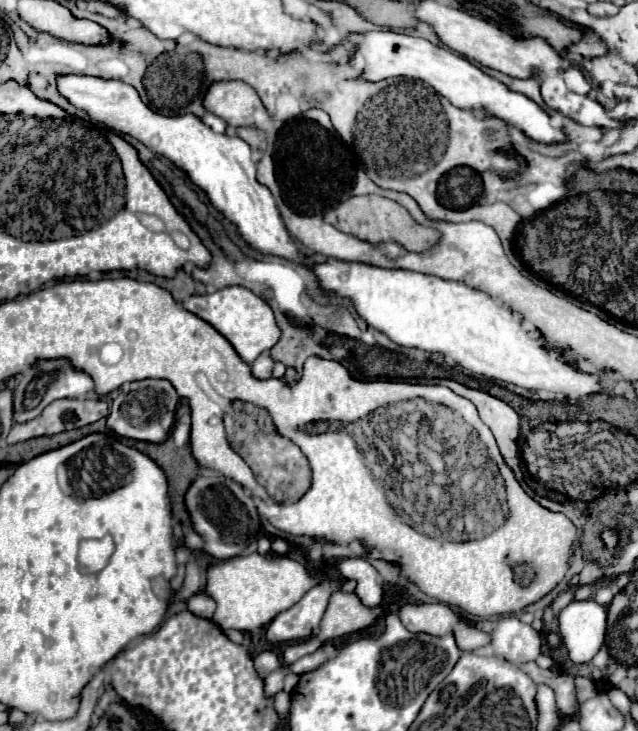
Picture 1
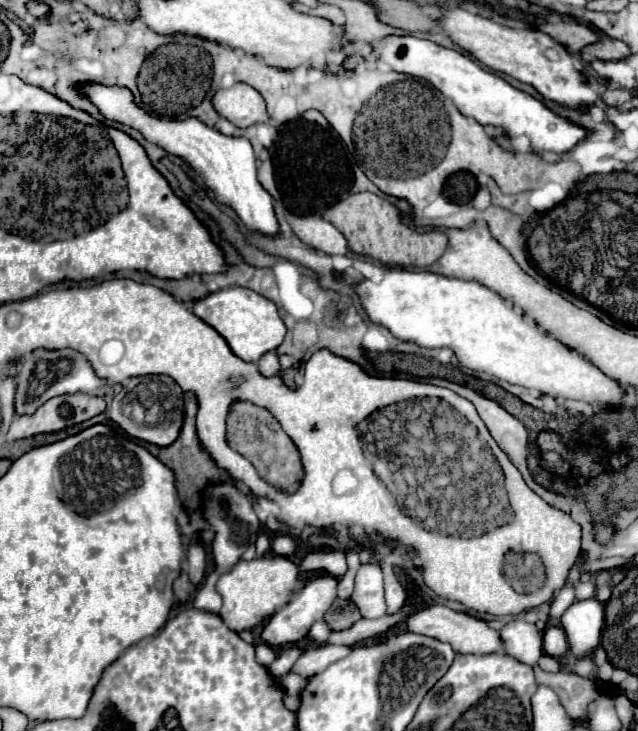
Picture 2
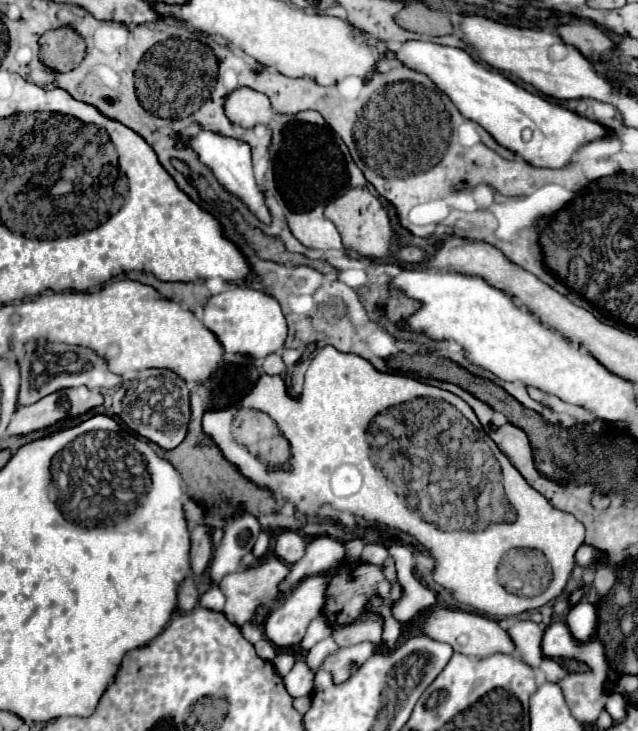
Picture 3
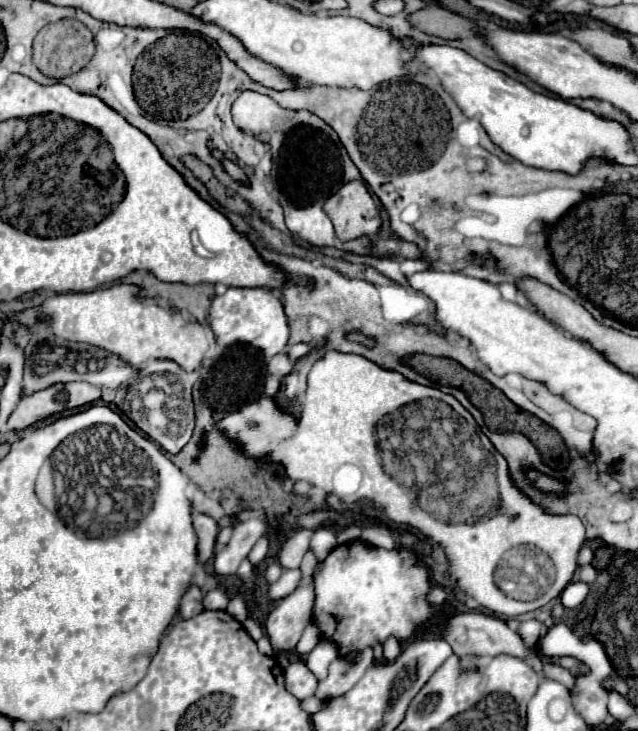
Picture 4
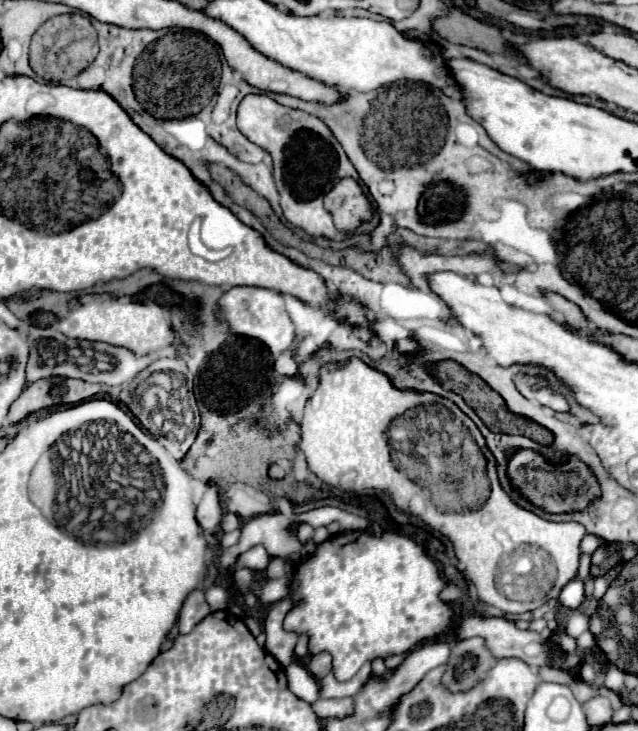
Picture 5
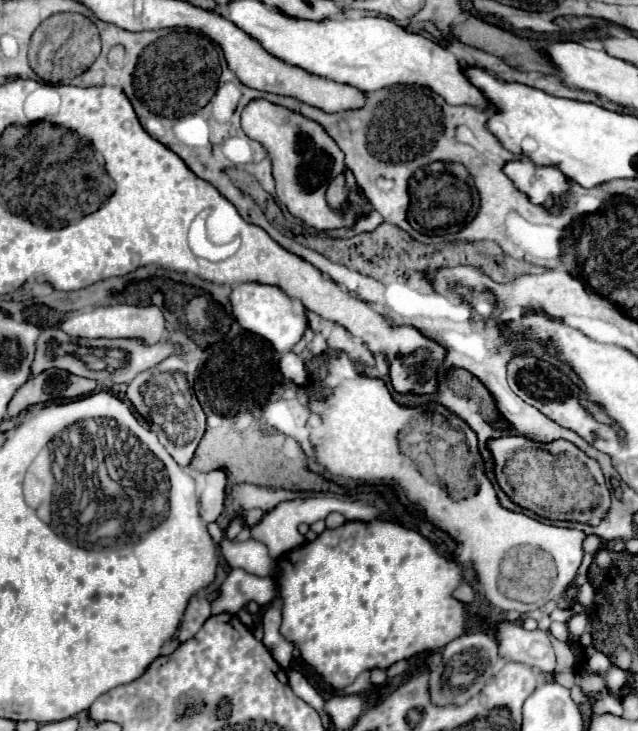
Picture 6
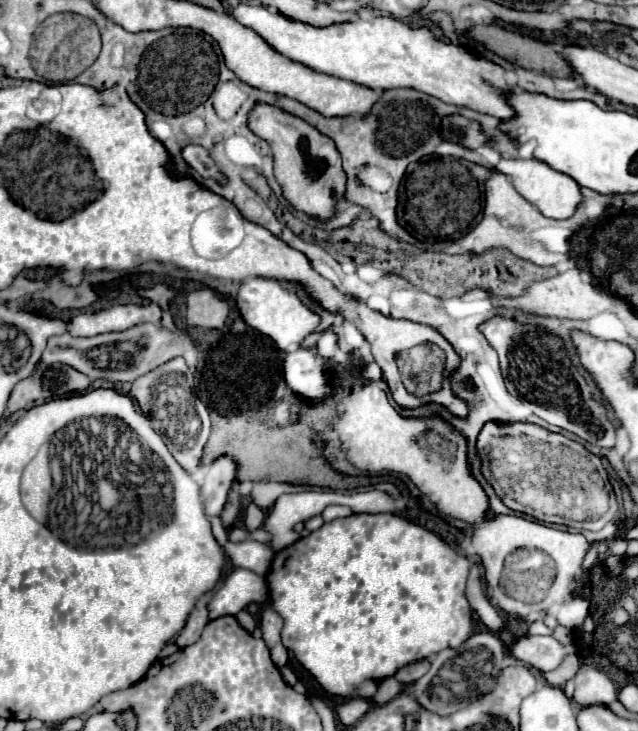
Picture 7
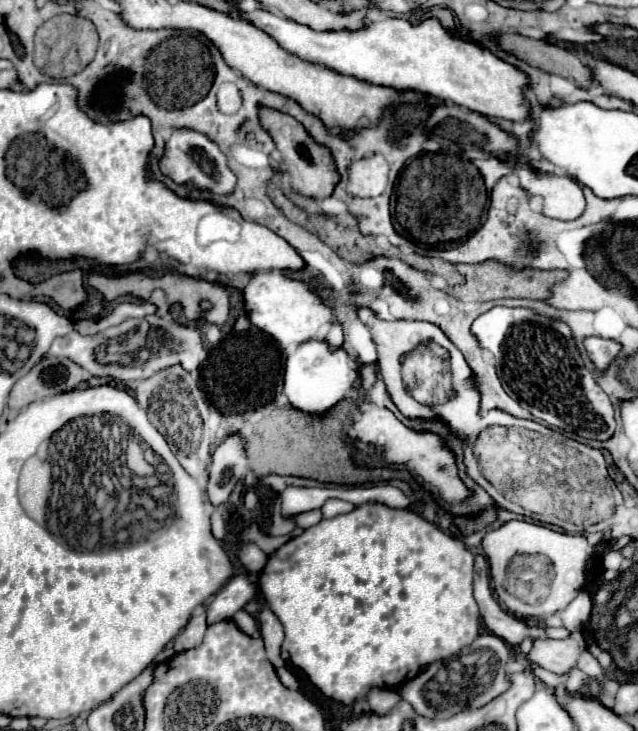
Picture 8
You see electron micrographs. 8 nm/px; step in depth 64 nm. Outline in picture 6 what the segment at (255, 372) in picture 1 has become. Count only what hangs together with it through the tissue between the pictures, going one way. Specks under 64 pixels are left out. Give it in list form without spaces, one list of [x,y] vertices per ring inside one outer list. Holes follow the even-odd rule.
[[[294,352],[284,354],[280,358],[278,366],[280,366],[280,372],[282,372],[284,378],[288,378],[294,384],[300,384],[300,386],[308,384],[308,368],[306,368],[306,362],[298,354],[294,354]]]

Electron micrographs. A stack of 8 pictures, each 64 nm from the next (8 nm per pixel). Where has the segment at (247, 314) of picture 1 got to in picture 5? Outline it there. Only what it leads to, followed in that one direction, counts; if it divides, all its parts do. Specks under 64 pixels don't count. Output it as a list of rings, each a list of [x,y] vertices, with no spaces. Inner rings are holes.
[[[236,286],[230,288],[216,304],[218,304],[216,320],[220,322],[222,316],[226,320],[224,324],[228,326],[230,334],[248,336],[262,342],[264,346],[268,346],[272,356],[290,350],[292,340],[296,336],[296,328],[284,308],[284,298],[280,292],[268,288],[254,288],[254,286]]]

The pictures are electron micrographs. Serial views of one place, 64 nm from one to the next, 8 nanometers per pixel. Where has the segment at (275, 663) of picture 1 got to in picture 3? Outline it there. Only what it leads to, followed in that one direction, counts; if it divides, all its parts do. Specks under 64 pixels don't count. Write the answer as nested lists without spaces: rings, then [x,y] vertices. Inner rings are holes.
[[[262,638],[260,642],[256,642],[254,646],[256,646],[256,654],[258,654],[262,660],[272,660],[272,658],[276,656],[276,648],[274,648],[266,638]]]

